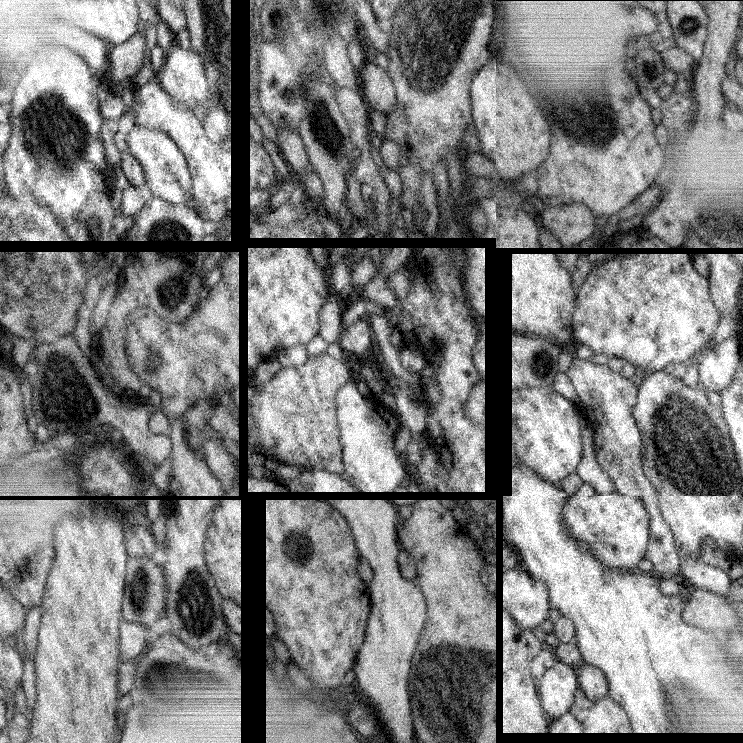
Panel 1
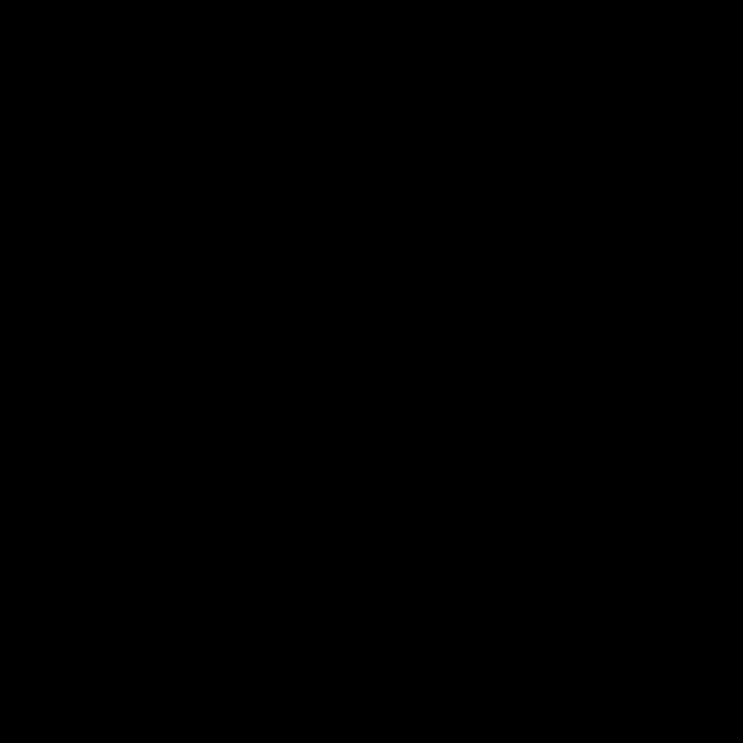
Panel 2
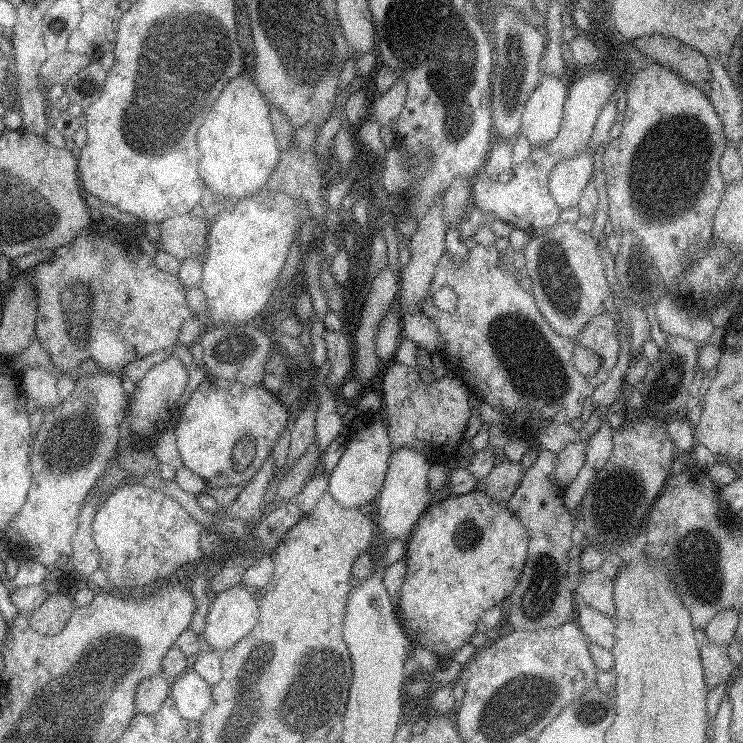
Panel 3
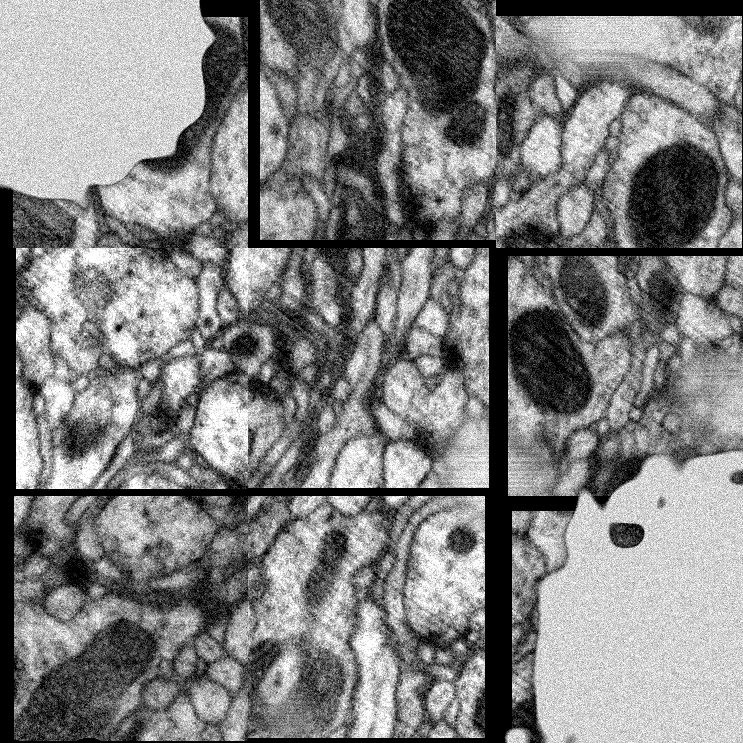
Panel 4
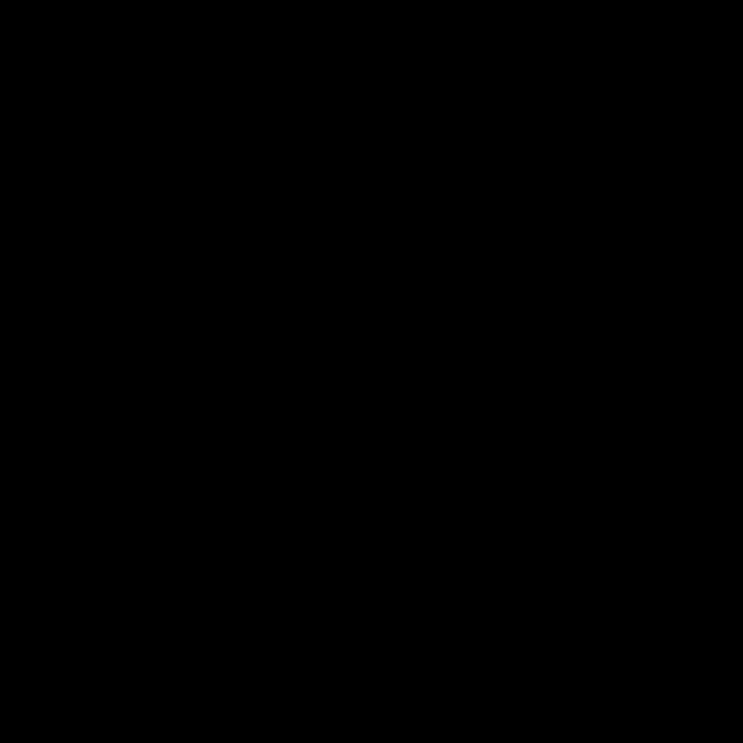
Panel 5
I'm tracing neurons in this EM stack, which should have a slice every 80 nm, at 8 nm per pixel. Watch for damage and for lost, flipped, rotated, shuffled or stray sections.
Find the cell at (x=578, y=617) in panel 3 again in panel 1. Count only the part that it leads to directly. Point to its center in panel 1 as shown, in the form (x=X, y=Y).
(x=132, y=637)

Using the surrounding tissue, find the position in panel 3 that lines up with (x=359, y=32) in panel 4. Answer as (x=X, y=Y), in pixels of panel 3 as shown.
(x=355, y=45)

